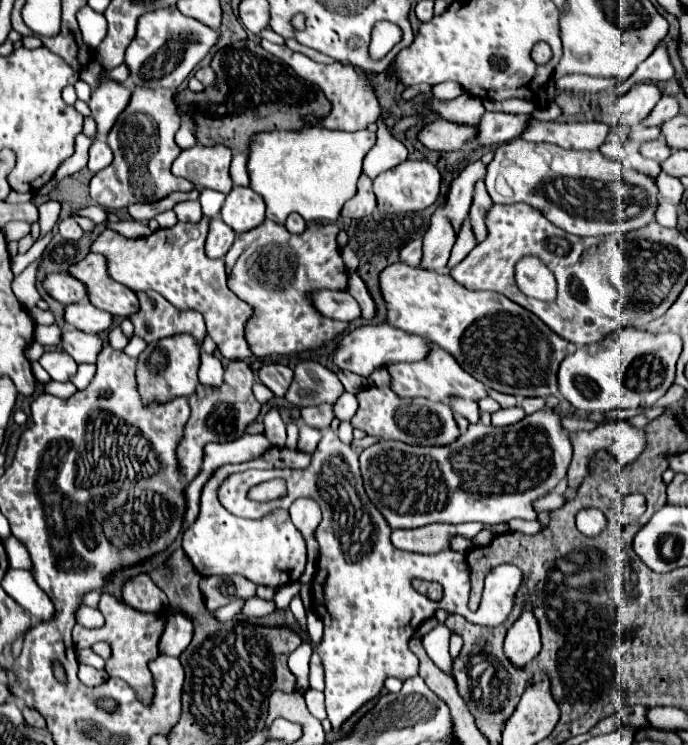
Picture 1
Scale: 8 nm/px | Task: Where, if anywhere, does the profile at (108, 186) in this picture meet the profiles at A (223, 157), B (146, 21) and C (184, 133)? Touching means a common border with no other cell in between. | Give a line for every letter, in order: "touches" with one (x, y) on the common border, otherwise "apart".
A: touches (180, 176)
B: touches (155, 88)
C: touches (177, 131)

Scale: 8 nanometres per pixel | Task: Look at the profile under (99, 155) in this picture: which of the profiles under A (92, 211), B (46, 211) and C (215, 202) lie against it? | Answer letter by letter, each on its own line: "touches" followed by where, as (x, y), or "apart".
A: apart
B: apart
C: apart

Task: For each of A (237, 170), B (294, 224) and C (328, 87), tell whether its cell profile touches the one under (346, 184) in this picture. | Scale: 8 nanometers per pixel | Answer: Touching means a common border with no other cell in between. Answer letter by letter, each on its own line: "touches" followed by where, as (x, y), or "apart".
A: touches (247, 169)
B: touches (296, 213)
C: touches (338, 129)

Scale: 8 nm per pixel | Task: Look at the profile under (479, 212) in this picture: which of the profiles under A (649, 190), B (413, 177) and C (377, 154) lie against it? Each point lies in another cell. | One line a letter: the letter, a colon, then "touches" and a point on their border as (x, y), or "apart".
A: touches (487, 191)
B: apart
C: apart

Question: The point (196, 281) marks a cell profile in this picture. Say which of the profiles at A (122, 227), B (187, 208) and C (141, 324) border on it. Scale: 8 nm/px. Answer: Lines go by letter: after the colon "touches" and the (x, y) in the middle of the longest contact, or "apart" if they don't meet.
A: touches (128, 236)
B: touches (191, 222)
C: touches (161, 296)

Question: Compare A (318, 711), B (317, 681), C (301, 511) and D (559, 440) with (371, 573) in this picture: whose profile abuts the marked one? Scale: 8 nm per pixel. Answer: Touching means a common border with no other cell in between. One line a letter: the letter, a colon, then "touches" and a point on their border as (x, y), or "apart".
A: touches (324, 704)
B: touches (323, 668)
C: touches (316, 528)
D: touches (369, 497)

